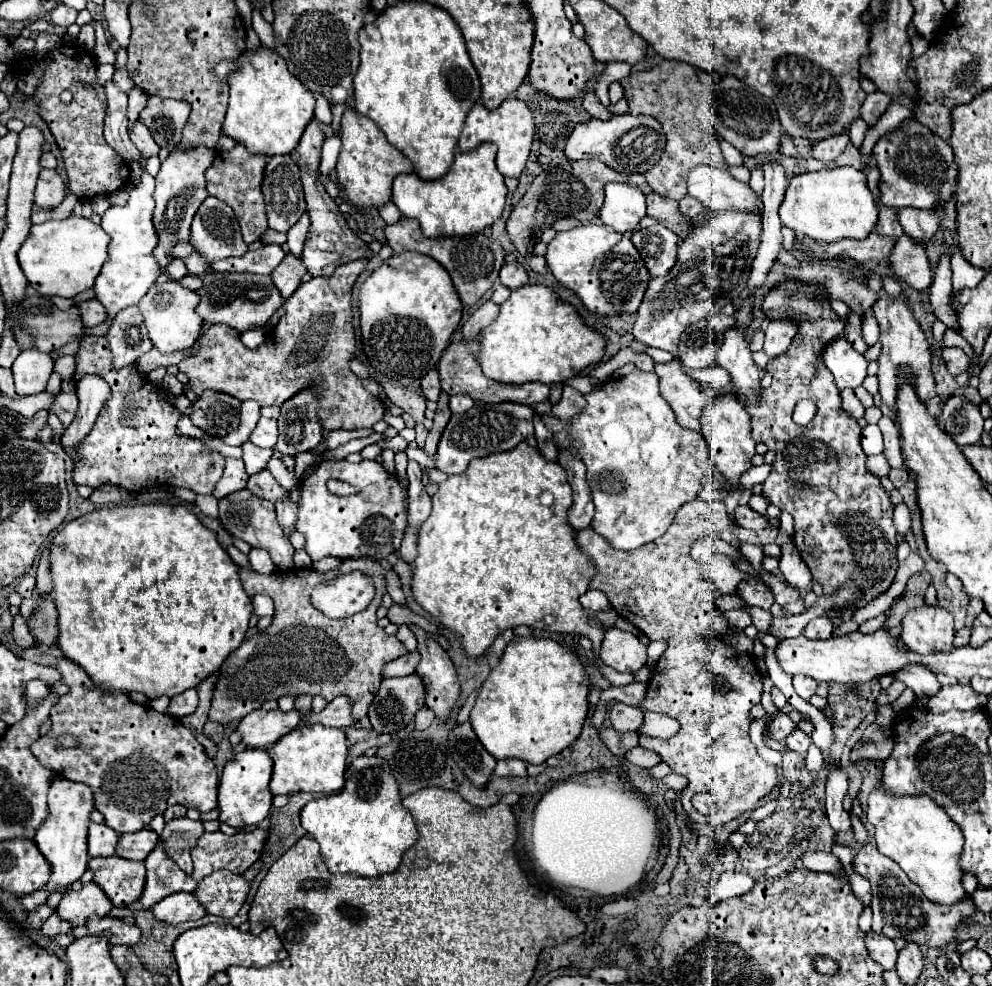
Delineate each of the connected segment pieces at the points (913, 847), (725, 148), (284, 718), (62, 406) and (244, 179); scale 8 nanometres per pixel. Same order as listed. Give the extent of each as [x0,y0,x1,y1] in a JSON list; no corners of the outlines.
[[866,781,966,905],[716,134,742,166],[238,709,300,747],[50,391,78,427],[206,143,268,245]]

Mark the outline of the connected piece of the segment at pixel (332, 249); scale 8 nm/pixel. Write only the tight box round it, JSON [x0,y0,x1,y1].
[300,169,374,277]

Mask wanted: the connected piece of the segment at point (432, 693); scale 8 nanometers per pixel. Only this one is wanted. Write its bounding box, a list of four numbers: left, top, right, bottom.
[408,623,460,719]

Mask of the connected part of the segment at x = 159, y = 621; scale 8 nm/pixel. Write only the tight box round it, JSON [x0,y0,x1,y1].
[52,501,252,699]

